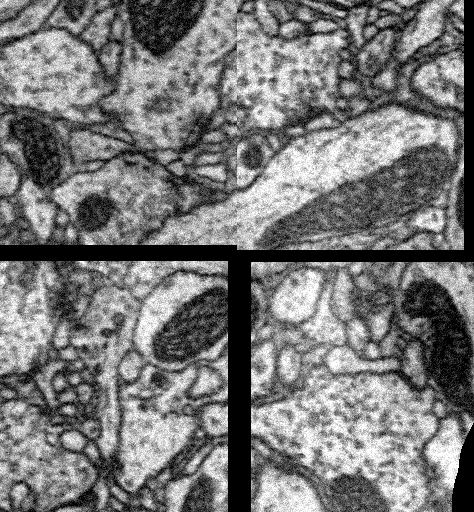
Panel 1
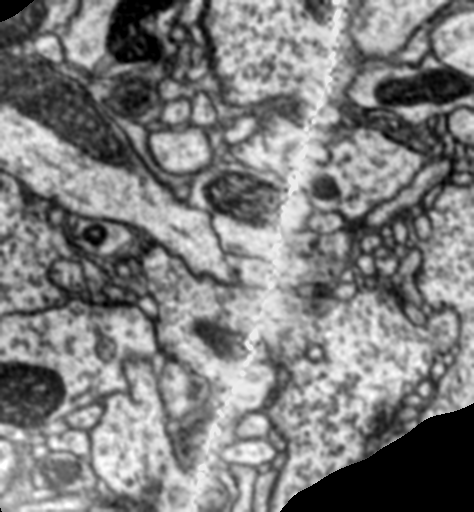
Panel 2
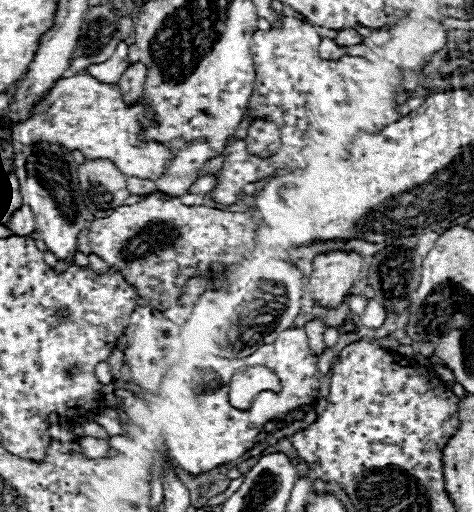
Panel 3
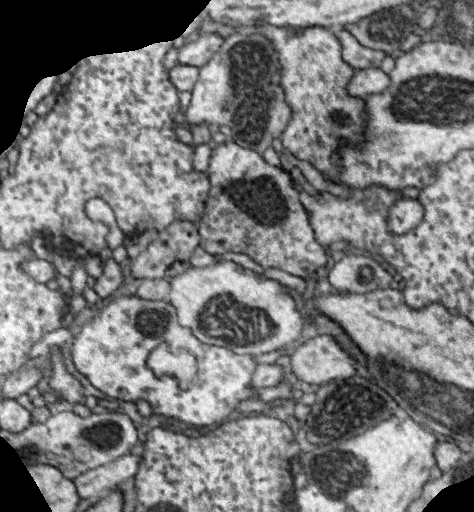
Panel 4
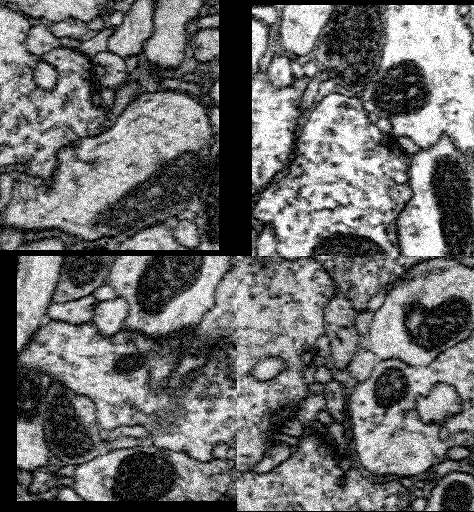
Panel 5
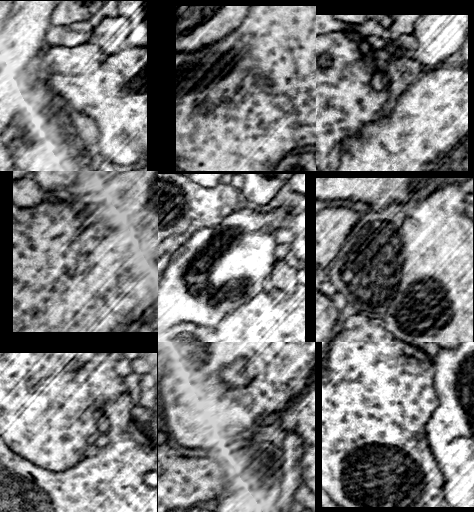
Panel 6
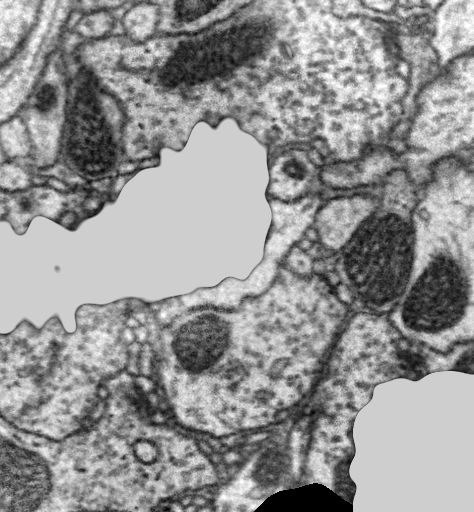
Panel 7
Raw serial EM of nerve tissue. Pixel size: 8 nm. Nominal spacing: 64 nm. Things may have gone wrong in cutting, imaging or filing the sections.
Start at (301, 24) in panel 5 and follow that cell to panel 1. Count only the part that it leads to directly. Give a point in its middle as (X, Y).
(295, 300)

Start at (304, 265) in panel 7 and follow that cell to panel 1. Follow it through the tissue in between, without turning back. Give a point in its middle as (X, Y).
(289, 361)

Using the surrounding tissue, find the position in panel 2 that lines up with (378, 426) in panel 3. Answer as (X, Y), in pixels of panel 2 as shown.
(276, 38)

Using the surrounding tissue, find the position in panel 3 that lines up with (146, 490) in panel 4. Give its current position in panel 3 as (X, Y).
(336, 484)

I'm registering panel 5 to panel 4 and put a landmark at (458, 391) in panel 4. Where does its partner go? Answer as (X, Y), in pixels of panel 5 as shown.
(138, 185)

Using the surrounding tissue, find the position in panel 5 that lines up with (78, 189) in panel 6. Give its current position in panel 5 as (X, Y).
(38, 463)

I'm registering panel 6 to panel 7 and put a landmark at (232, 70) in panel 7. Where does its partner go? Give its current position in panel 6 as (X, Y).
(235, 78)

